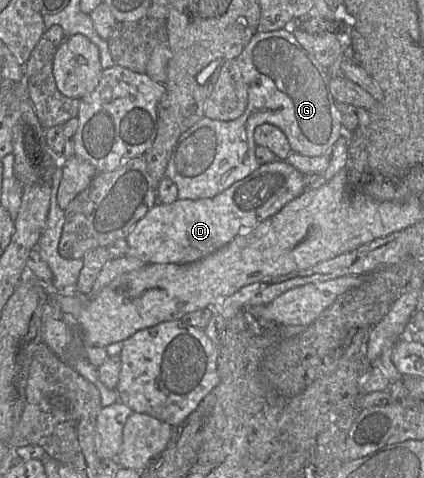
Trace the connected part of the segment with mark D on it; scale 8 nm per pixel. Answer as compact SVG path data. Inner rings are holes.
M277 159L261 164L252 174L235 182L215 197L197 200L178 199L170 204L158 202L135 224L126 237L126 255L140 259L145 265L164 263L181 265L199 261L227 245L237 235L272 217L304 190L321 181L325 181L324 178L308 177L296 170L286 160Z

